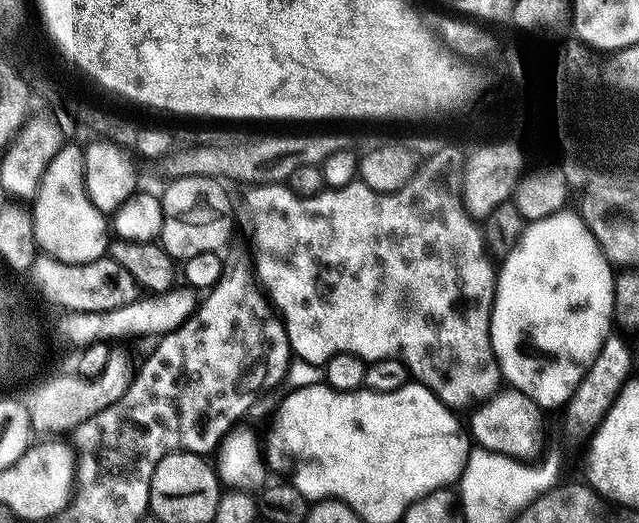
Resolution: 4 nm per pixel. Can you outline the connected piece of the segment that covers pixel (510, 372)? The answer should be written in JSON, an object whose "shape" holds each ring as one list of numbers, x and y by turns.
{"shape":[[561,211,543,217,537,221,525,224,520,238,507,250,508,258,504,261,504,266,499,266,496,279,496,298,492,304,492,322,490,323,490,335,492,336,492,346,496,361,500,365,500,376,511,388,522,391,534,403,538,403,541,409,551,411,559,410,567,405,569,399,574,395,582,375,586,375,588,366,594,363,598,351,602,351,602,345,613,332,614,322,612,319,612,308,614,307,614,269,604,256,600,245,596,242,594,235,588,229,586,223,580,217,579,212]]}

